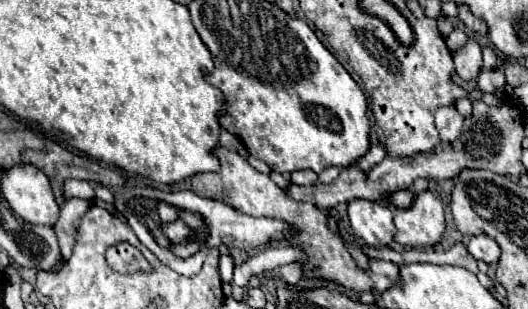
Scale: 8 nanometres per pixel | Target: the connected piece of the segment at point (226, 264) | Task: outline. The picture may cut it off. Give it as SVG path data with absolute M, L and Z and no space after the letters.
M220 257L220 277L224 283L232 283L232 269L234 269L234 261L232 257Z

